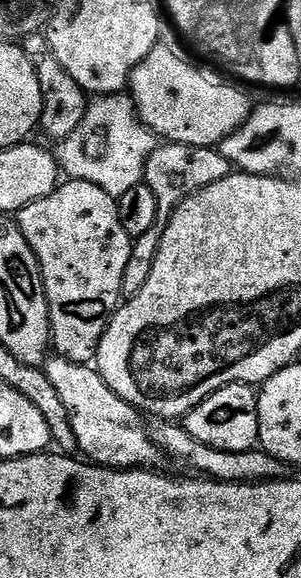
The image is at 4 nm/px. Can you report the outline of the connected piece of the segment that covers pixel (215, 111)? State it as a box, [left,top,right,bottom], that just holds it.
[128,47,252,148]

